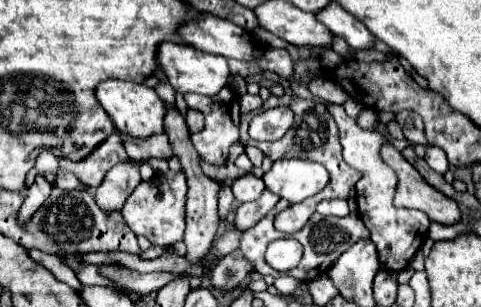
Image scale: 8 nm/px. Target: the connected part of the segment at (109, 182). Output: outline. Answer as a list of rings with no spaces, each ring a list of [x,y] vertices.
[[[120,162],[116,164],[104,178],[104,182],[96,188],[96,202],[102,210],[112,212],[120,210],[132,190],[140,184],[140,166],[142,162]]]

